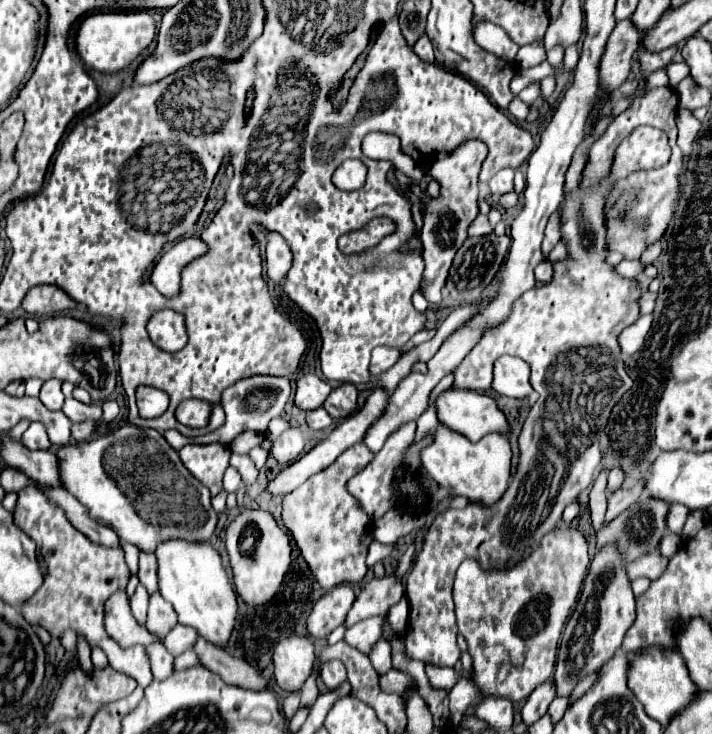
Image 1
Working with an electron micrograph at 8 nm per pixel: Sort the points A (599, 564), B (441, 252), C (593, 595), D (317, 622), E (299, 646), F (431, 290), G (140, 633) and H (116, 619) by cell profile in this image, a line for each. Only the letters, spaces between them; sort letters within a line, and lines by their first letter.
A C
B F
D
E
G H

